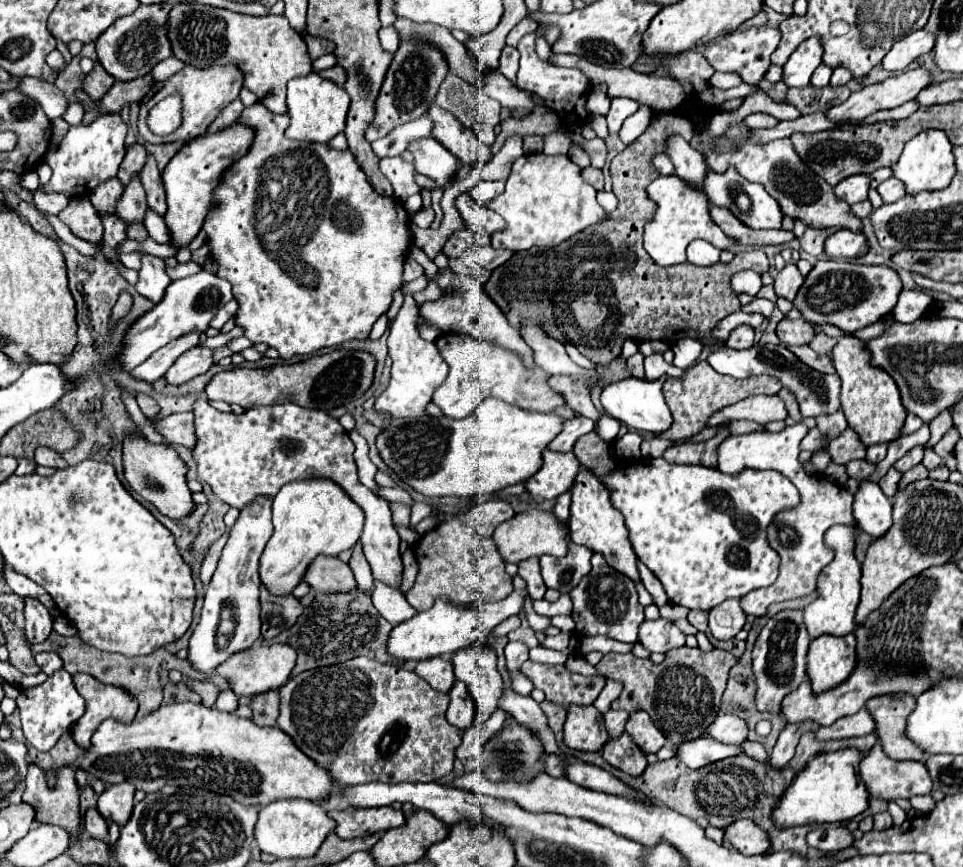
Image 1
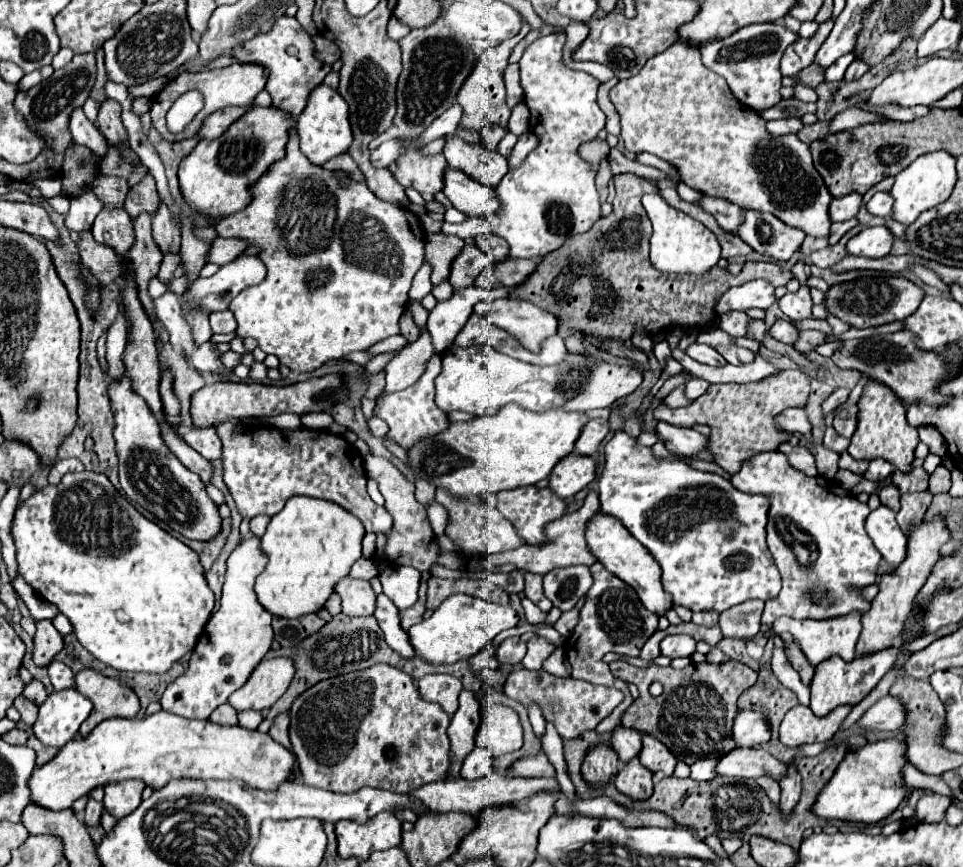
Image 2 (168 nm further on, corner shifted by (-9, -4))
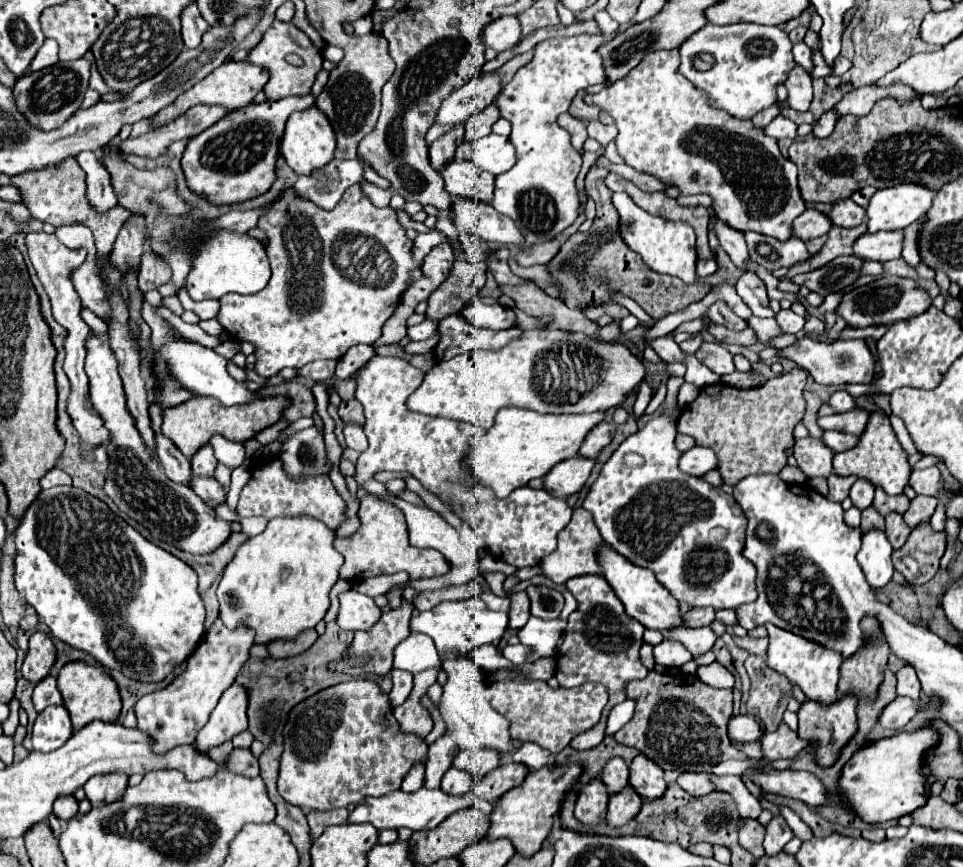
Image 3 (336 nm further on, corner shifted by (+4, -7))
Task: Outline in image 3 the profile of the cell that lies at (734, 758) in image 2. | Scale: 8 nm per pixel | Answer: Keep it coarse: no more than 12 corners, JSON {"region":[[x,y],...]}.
{"region":[[769,770],[745,776],[765,792],[801,800],[809,808],[829,802],[811,772]]}

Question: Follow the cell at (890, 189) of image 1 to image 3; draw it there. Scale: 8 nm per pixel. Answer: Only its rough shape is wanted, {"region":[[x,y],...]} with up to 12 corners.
{"region":[[851,198],[837,200],[827,216],[831,226],[853,228],[865,208]]}

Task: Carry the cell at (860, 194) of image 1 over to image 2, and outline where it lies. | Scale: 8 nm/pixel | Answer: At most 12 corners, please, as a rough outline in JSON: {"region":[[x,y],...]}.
{"region":[[862,195],[832,199],[832,221],[852,219],[862,207]]}

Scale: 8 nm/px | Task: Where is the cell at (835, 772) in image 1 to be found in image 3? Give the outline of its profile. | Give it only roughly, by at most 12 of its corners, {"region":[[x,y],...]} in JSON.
{"region":[[931,728],[867,744],[839,786],[869,824],[925,806]]}

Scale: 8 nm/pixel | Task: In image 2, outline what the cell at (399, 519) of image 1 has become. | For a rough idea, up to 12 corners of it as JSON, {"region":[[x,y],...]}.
{"region":[[368,455],[394,519],[386,555],[392,565],[460,569],[458,553],[440,553],[426,509],[388,459]]}

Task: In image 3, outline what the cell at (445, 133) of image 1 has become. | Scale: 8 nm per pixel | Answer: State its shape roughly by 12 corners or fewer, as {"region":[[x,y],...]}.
{"region":[[455,158],[441,170],[451,196],[493,202],[495,176]]}

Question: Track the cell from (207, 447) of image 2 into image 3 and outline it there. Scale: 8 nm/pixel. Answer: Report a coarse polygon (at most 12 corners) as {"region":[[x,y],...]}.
{"region":[[211,446],[191,458],[193,474],[213,478],[217,458]]}

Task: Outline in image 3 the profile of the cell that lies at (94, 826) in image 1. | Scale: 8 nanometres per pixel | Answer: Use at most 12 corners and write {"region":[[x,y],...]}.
{"region":[[73,796],[57,798],[53,814],[59,820],[71,820],[77,814]]}

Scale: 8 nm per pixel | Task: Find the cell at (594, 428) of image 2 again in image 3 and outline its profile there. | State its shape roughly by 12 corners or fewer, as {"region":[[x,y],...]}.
{"region":[[601,422],[587,434],[579,454],[597,458],[613,440],[615,424]]}

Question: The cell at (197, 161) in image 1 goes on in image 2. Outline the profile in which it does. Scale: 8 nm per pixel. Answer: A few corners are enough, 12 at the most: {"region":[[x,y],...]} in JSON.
{"region":[[254,107],[178,169],[186,205],[242,211],[282,159],[292,121]]}

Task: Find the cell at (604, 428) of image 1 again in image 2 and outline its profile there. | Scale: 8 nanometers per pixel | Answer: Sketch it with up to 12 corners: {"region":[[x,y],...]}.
{"region":[[618,429],[600,509],[662,567],[674,605],[782,587],[770,499],[658,459]]}

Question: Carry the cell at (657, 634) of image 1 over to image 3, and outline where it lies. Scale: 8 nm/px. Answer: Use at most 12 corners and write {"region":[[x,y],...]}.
{"region":[[677,640],[653,648],[655,662],[681,668],[691,660],[689,650]]}

